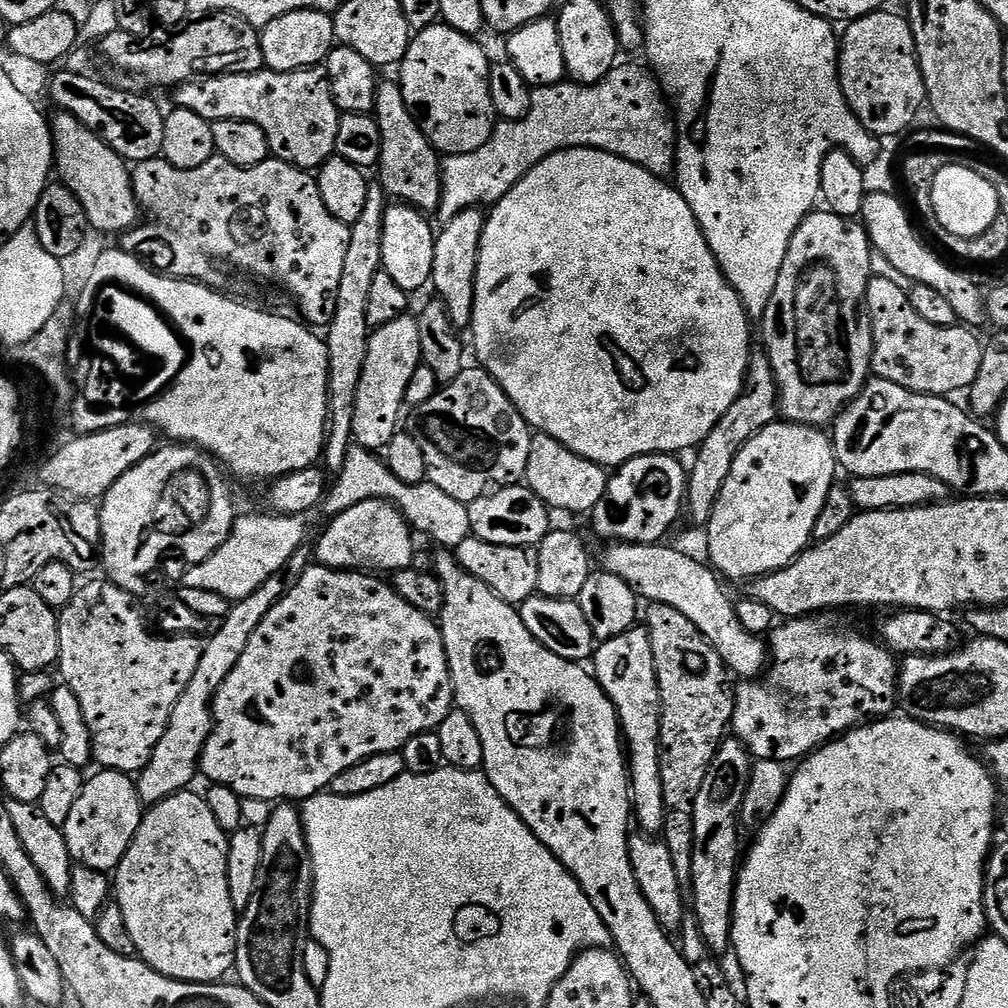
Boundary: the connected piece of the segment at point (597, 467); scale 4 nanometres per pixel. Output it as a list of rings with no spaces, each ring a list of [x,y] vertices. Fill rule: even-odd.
[[[536,432],[530,442],[530,458],[526,462],[524,480],[526,486],[549,509],[560,512],[584,512],[590,514],[598,502],[602,502],[602,494],[606,494],[609,469],[598,462],[590,462],[590,458],[582,458],[582,454],[574,454],[562,442],[550,438],[544,432]]]

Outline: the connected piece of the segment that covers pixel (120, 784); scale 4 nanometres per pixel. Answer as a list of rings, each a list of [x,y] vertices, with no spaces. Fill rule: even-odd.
[[[97,771],[97,776],[89,775],[84,782],[82,794],[78,794],[78,802],[74,802],[74,810],[70,810],[70,818],[64,823],[66,846],[70,850],[76,864],[85,864],[99,872],[115,873],[116,867],[122,862],[130,842],[140,825],[142,805],[136,792],[136,780],[123,772]]]

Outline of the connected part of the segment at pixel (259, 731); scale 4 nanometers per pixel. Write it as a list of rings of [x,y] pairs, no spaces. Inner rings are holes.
[[[316,562],[309,566],[309,568],[292,583],[291,588],[288,589],[288,592],[278,603],[270,606],[270,614],[266,614],[266,618],[262,618],[262,622],[258,622],[258,630],[254,630],[254,634],[250,634],[250,643],[246,645],[246,651],[242,654],[242,658],[238,658],[238,662],[234,666],[234,670],[230,670],[226,682],[222,682],[222,686],[216,691],[215,696],[212,697],[212,733],[207,742],[204,743],[204,749],[200,755],[199,775],[201,777],[205,776],[208,782],[212,784],[221,784],[230,790],[234,790],[242,798],[262,798],[263,800],[271,800],[273,802],[303,802],[309,800],[312,796],[321,795],[325,789],[332,785],[334,778],[338,778],[338,774],[342,774],[342,770],[350,770],[350,766],[354,766],[374,754],[400,752],[406,746],[406,742],[410,742],[410,738],[414,738],[414,734],[422,734],[423,732],[435,730],[442,722],[442,718],[446,718],[446,714],[453,711],[453,708],[454,693],[452,691],[452,672],[448,668],[448,659],[446,658],[444,639],[440,633],[439,623],[437,623],[433,617],[422,614],[422,610],[410,606],[410,602],[406,602],[406,598],[402,598],[402,594],[395,592],[395,590],[392,589],[391,583],[379,575],[369,574],[364,570],[326,568],[323,564]]]

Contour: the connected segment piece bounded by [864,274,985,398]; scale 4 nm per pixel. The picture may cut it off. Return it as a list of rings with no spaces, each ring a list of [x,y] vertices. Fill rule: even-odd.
[[[873,275],[864,299],[872,320],[873,373],[886,382],[894,382],[911,392],[925,392],[928,396],[948,398],[953,395],[951,392],[971,389],[982,364],[985,347],[982,340],[980,342],[968,326],[947,328],[926,322],[926,318],[910,306],[905,285],[888,276]]]

